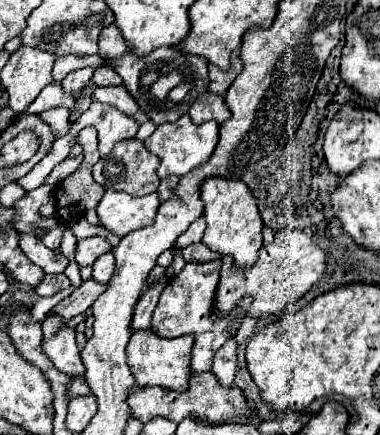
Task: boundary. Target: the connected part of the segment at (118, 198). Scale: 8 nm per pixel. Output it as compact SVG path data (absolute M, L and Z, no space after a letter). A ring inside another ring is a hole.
M107 189L97 205L97 217L109 233L125 237L135 229L153 225L157 207L157 193L145 197L131 197L129 193L117 193L113 189Z

